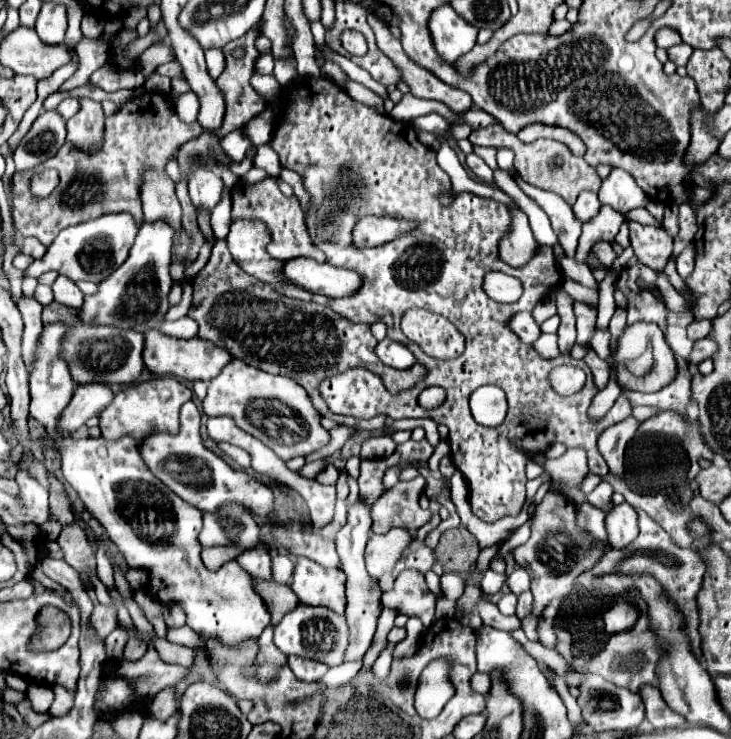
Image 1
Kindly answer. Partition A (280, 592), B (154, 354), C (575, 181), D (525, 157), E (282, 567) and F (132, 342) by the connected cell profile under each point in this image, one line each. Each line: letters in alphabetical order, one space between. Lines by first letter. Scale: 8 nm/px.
A
B
C D
E
F

